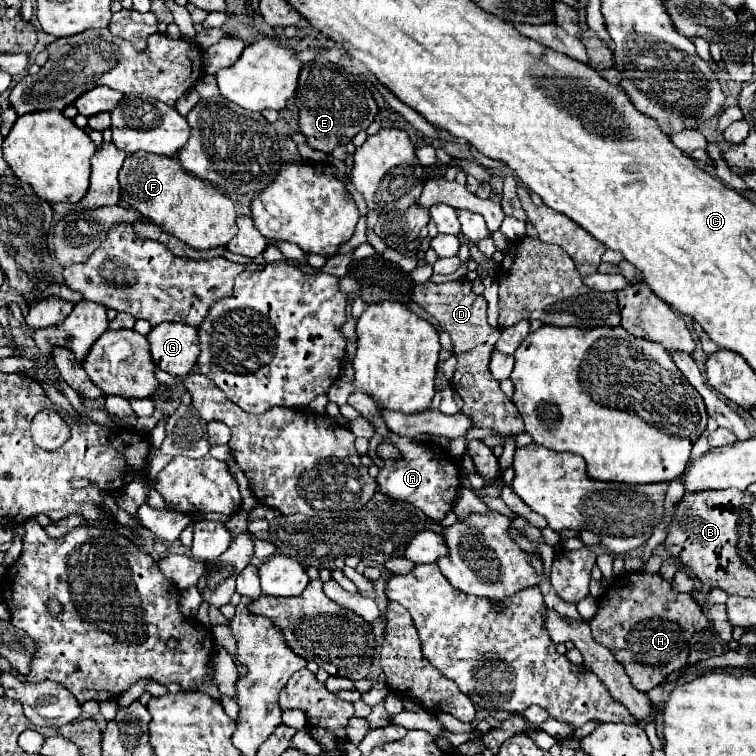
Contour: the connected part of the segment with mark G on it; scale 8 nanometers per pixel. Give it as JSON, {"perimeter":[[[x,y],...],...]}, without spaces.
{"perimeter":[[[162,323],[146,335],[152,361],[174,377],[186,377],[200,355],[198,331],[192,325]]]}

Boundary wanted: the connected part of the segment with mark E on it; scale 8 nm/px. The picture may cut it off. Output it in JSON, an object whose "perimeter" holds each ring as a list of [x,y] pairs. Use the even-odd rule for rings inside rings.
{"perimeter":[[[320,61],[304,63],[294,103],[300,109],[298,123],[300,131],[306,137],[306,143],[322,153],[332,153],[334,147],[352,141],[352,137],[358,131],[366,129],[378,113],[378,105],[364,81],[340,67],[330,67],[328,63]]]}

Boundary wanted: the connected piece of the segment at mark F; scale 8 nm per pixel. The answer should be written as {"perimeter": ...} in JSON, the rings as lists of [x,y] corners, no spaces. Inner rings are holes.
{"perimeter":[[[144,151],[128,155],[120,169],[122,199],[140,209],[162,231],[178,237],[192,249],[224,247],[236,235],[236,209],[228,195],[206,183],[188,171],[184,171],[178,159],[164,159],[162,155],[148,155]]]}

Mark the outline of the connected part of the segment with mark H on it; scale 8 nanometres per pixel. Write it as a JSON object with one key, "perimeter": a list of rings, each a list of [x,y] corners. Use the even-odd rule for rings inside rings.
{"perimeter":[[[636,571],[616,579],[600,599],[590,627],[594,639],[614,653],[632,685],[648,693],[660,685],[668,673],[688,665],[690,639],[696,631],[708,627],[708,619],[690,593],[676,593],[660,573]]]}

